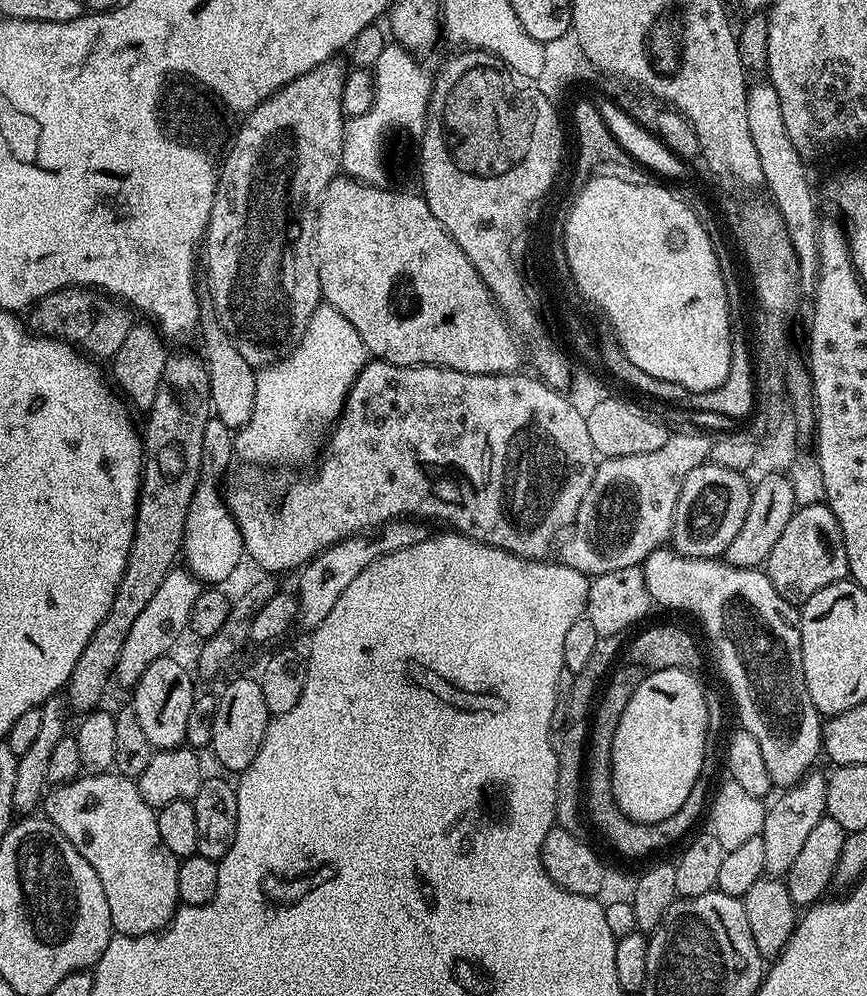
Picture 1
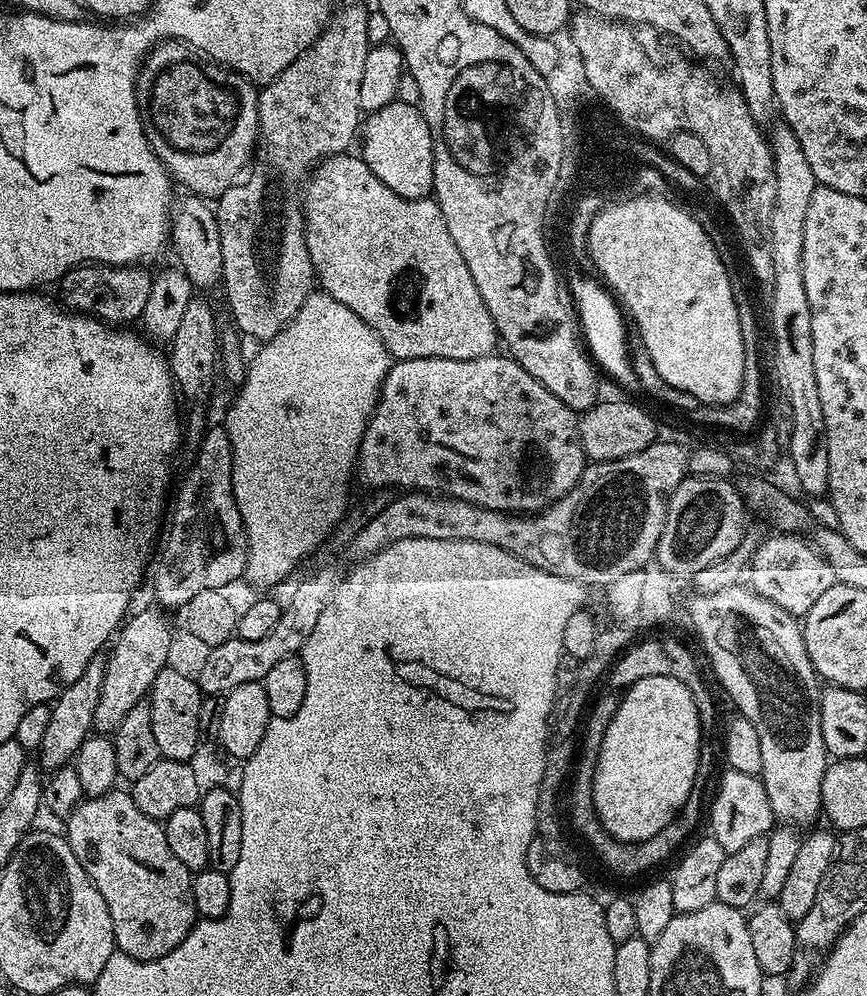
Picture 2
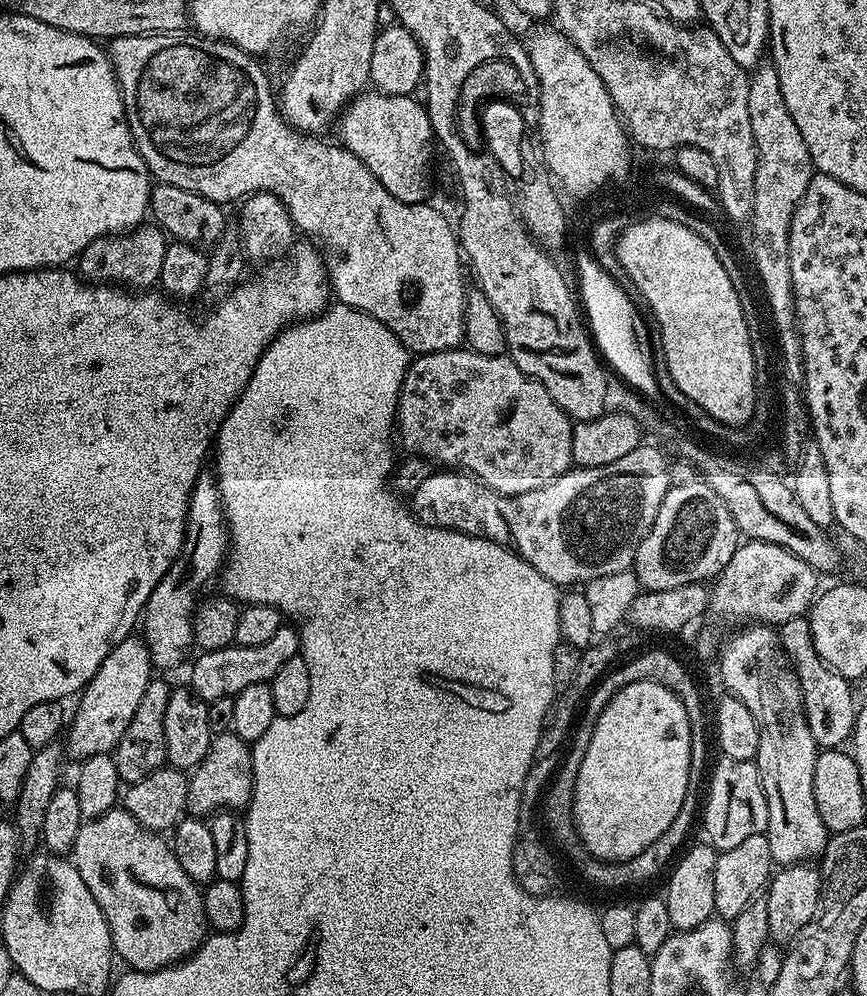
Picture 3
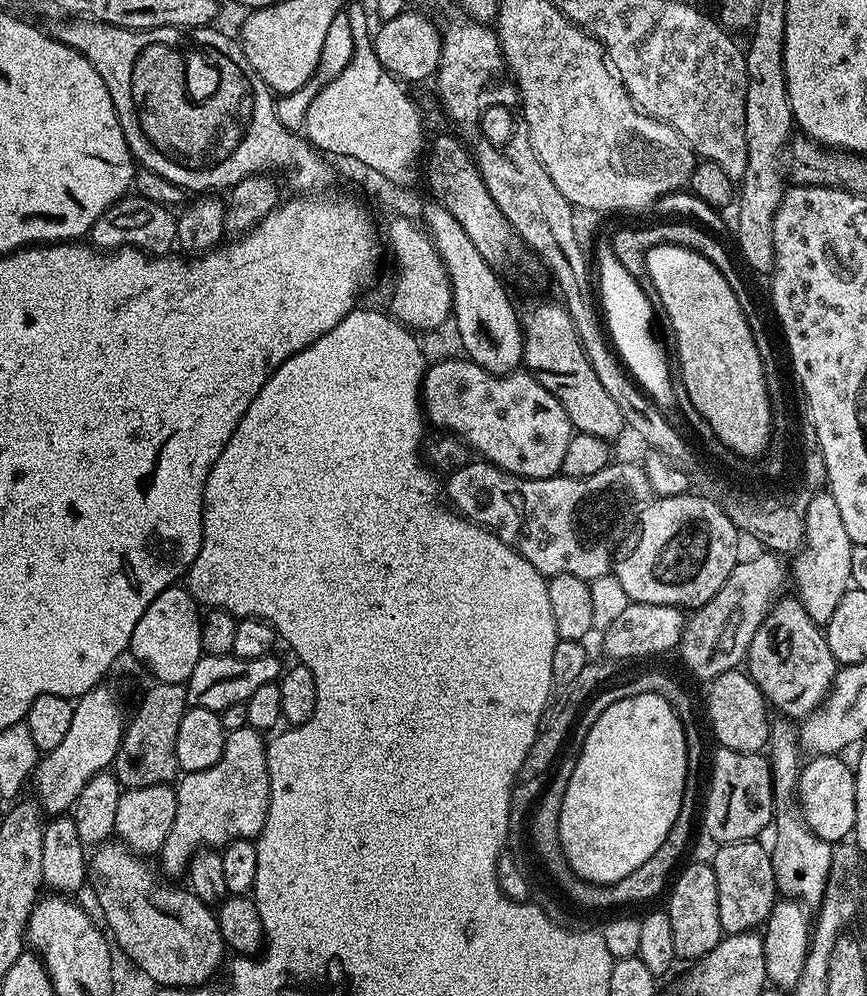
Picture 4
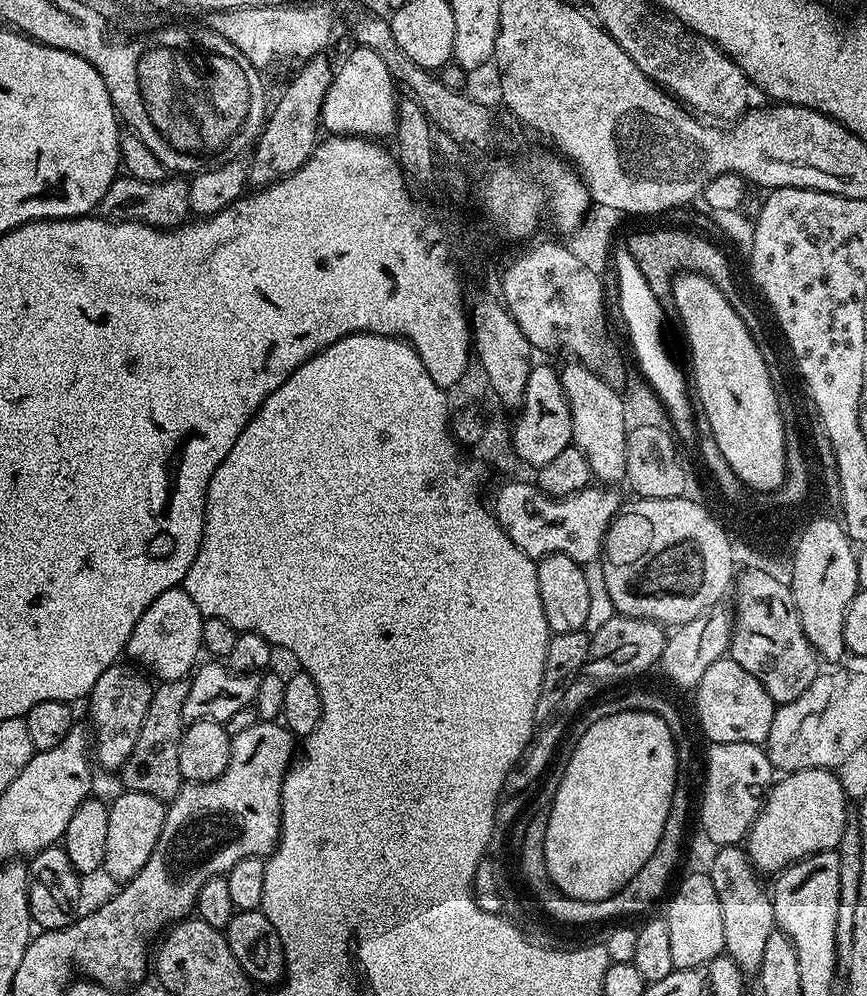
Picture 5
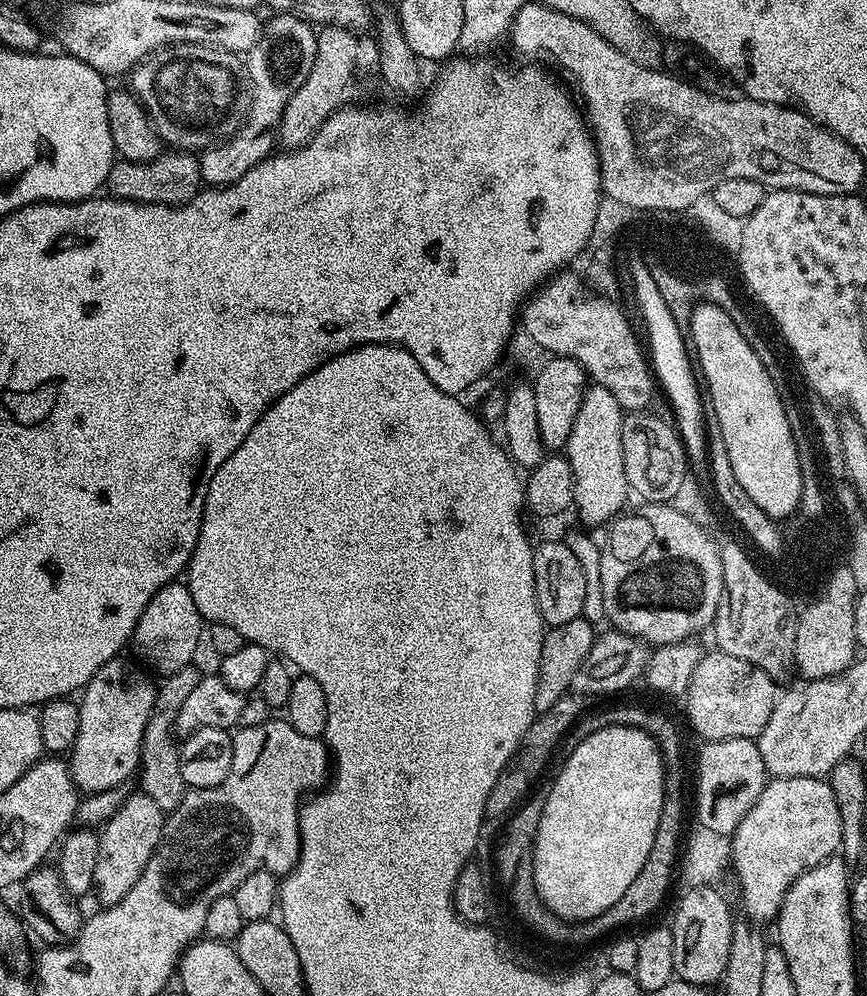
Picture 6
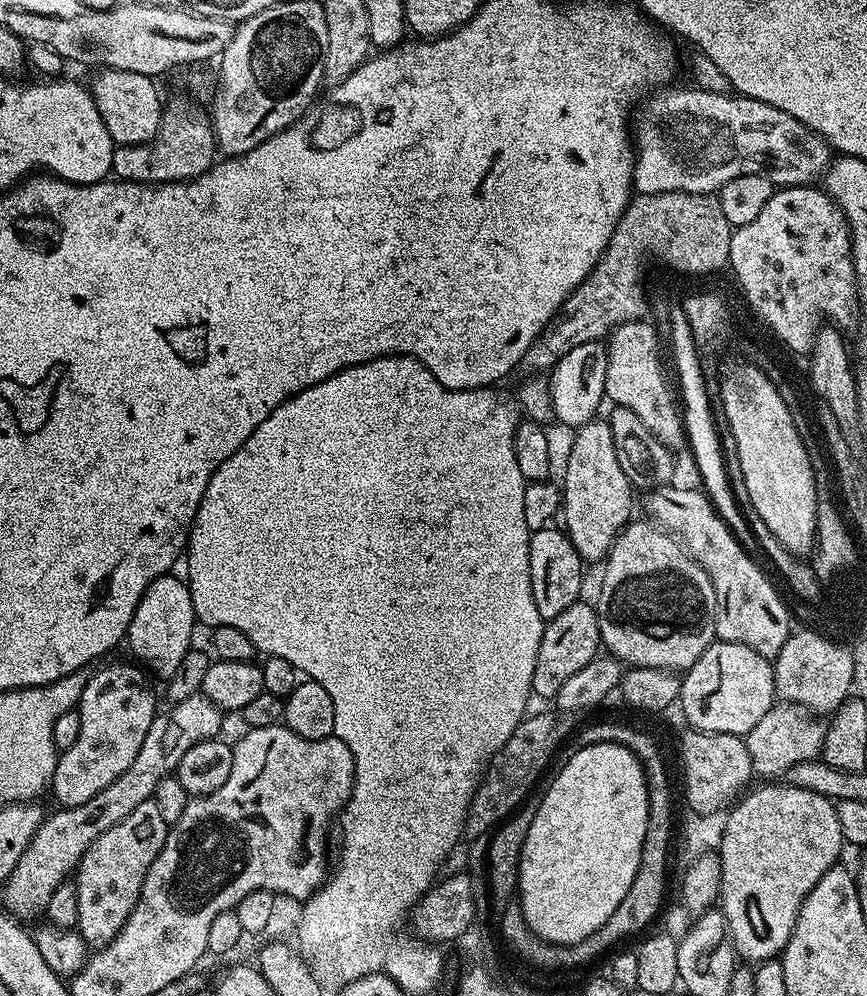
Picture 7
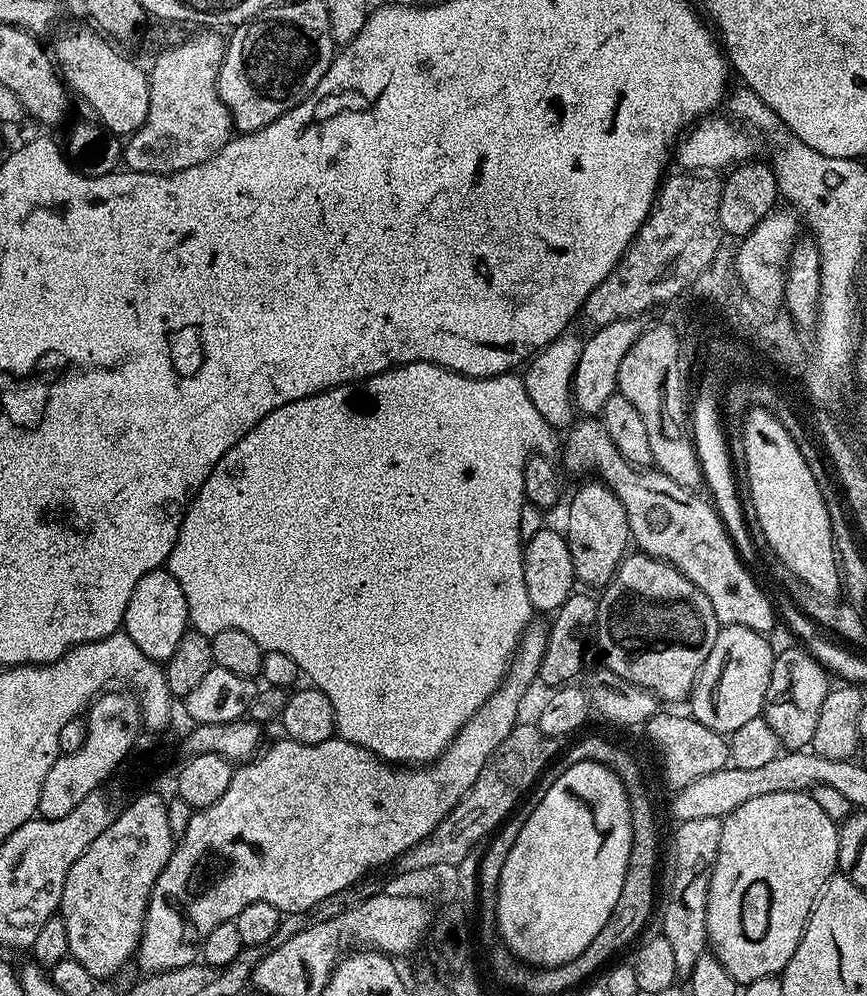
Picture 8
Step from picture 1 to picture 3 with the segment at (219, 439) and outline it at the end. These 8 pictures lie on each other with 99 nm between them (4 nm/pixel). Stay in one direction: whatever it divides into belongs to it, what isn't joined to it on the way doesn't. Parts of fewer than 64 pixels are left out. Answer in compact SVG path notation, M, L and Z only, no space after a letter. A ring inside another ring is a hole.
M204 470L196 479L196 485L190 494L184 551L172 563L170 570L166 570L158 586L154 586L154 594L150 594L142 613L142 639L147 644L153 665L157 669L176 668L184 659L189 659L188 651L193 651L194 648L192 612L196 608L198 597L205 591L204 583L215 576L217 579L218 573L223 569L229 547L228 524L224 521L224 507L220 505L216 477L211 471Z

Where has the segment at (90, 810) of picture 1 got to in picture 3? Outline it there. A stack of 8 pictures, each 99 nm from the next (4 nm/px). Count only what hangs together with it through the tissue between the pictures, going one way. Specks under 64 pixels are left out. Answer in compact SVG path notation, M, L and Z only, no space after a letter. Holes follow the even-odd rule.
M123 806L111 808L106 814L102 814L93 820L85 820L78 830L78 838L72 844L70 859L76 865L78 874L82 874L82 882L86 882L86 887L90 890L90 894L94 894L94 902L98 902L98 906L110 926L113 953L119 959L121 956L128 963L127 967L129 969L138 972L156 972L159 968L170 968L172 965L180 963L181 960L187 960L209 935L210 929L208 919L204 913L204 898L201 889L188 877L186 870L182 870L182 865L178 862L171 843L161 833L152 832L149 828L141 826L138 818L134 818L134 814L130 814Z

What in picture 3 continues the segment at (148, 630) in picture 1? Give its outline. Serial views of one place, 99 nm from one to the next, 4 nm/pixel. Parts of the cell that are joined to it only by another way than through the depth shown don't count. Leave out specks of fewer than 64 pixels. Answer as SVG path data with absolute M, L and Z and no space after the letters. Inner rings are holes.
M133 634L118 642L114 650L106 654L102 666L98 666L98 674L94 674L84 691L79 693L80 705L73 716L71 713L66 728L67 755L83 758L115 753L118 742L122 742L122 734L126 734L126 726L130 726L130 718L134 718L138 710L146 686L153 679L152 655L143 639Z

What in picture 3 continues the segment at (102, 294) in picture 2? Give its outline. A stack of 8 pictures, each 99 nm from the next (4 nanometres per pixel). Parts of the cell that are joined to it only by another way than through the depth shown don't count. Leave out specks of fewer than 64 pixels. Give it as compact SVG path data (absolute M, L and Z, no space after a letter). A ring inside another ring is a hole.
M152 222L141 223L127 232L103 236L90 242L90 246L86 246L86 250L80 252L79 275L94 284L127 286L132 290L151 289L159 281L162 258L169 243L164 229Z

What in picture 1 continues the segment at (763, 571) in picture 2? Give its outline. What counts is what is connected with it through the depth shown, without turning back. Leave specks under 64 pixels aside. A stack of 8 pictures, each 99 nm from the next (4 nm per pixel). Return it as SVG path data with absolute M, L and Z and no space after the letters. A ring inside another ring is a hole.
M827 503L795 509L781 538L770 550L766 571L770 582L774 582L778 594L793 602L808 600L814 594L818 594L818 590L848 576L844 535L838 524L838 518Z

